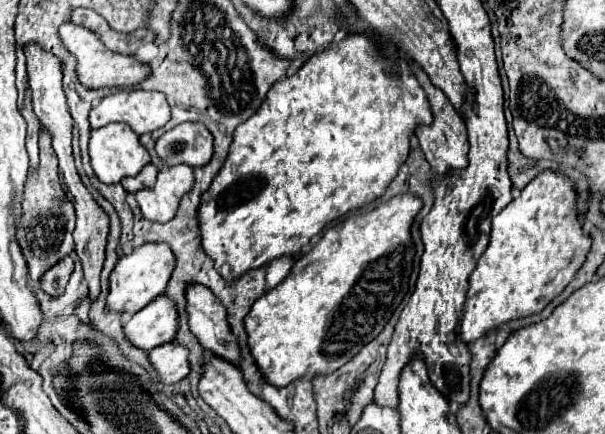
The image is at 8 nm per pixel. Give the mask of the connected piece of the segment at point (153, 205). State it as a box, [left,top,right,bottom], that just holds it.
[136,164,194,222]

